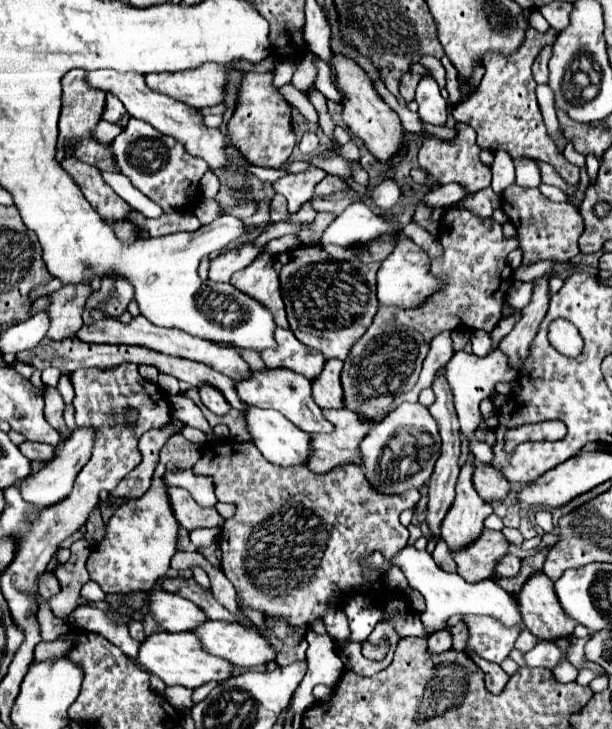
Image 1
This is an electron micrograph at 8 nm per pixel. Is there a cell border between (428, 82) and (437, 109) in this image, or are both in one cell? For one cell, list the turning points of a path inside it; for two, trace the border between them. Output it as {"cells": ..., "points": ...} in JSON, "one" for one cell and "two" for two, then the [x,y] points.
{"cells":"one","points":[[433,96]]}

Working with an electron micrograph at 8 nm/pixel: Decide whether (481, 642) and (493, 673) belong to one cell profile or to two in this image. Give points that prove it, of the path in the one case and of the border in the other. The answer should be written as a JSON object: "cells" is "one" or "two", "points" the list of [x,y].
{"cells":"two","points":[[469,654],[475,654],[476,656],[485,659],[485,661],[500,664]]}

